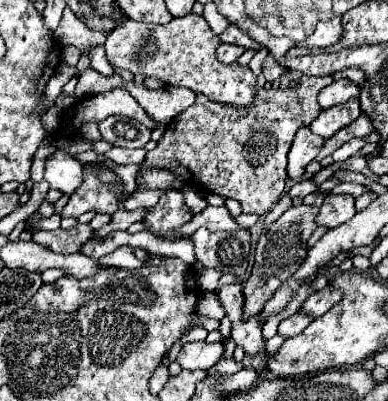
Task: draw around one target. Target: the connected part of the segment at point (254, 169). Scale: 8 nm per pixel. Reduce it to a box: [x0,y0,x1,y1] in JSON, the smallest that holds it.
[140,76,332,216]

